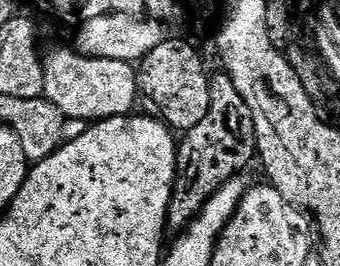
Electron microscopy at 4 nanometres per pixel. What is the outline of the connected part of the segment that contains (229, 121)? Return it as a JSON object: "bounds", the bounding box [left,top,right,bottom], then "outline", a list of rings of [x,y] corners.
{"bounds":[167,73,258,228],"outline":[[[216,73],[210,79],[210,103],[208,116],[196,124],[196,128],[185,131],[186,138],[177,143],[178,163],[174,177],[174,191],[170,197],[167,223],[171,227],[185,228],[190,225],[194,215],[200,213],[204,204],[230,178],[239,177],[250,161],[255,161],[258,152],[256,128],[244,96],[236,92],[230,75]]]}

